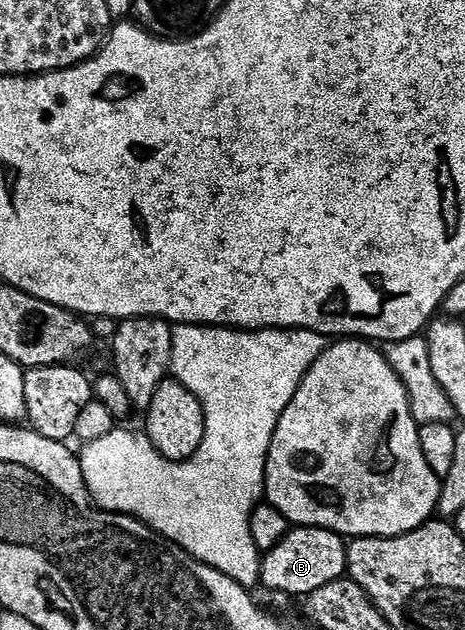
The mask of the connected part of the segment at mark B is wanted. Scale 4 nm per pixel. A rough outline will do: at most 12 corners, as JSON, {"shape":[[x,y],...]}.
{"shape":[[294,526],[263,555],[263,587],[307,597],[346,578],[346,540]]}

